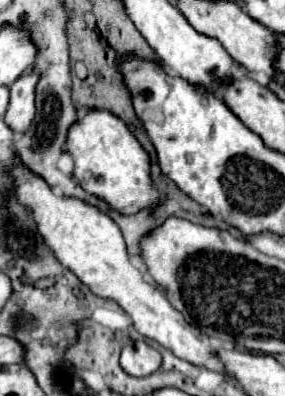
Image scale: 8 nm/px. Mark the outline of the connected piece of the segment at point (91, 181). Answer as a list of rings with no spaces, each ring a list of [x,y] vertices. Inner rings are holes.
[[[88,110],[76,124],[72,124],[66,142],[68,154],[74,158],[74,178],[78,184],[92,196],[104,200],[112,210],[120,214],[136,214],[140,210],[152,210],[160,202],[160,192],[154,188],[150,180],[150,156],[132,136],[132,132],[118,120],[114,114],[106,110]]]

